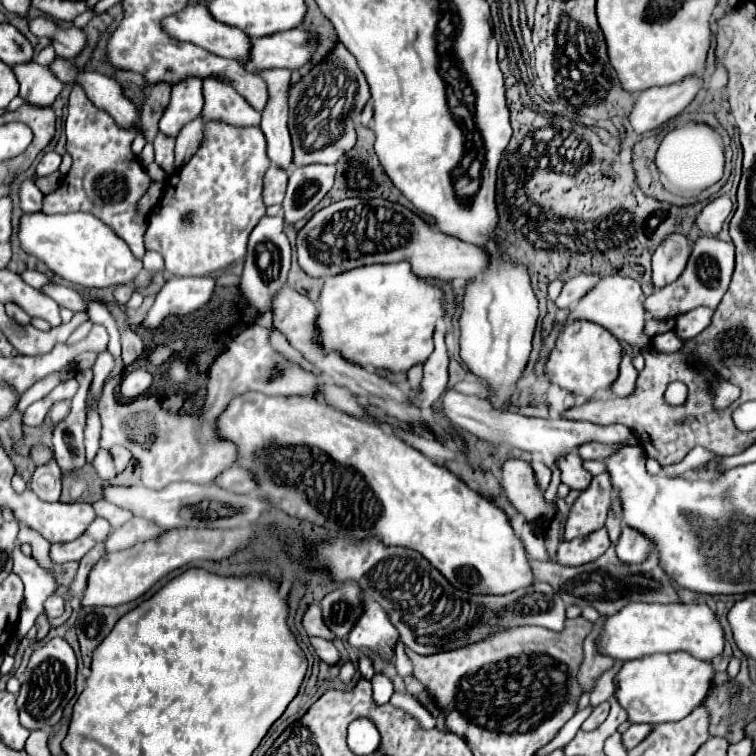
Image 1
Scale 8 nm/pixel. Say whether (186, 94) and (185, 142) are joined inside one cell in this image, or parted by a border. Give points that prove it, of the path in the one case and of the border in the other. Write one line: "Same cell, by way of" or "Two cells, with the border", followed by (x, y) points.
Two cells, with the border (176, 138), (186, 124), (189, 124), (189, 122), (195, 120), (199, 115), (202, 114)

